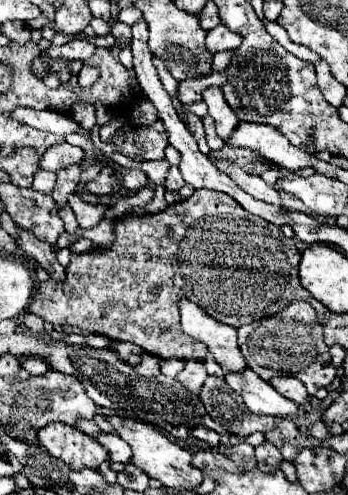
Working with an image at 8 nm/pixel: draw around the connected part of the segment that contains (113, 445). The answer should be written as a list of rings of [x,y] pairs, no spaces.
[[[99,432],[99,434],[93,434],[91,438],[95,438],[95,442],[99,442],[111,456],[113,462],[121,462],[127,464],[131,461],[131,448],[125,440],[117,438],[117,434],[105,434],[105,432]]]

